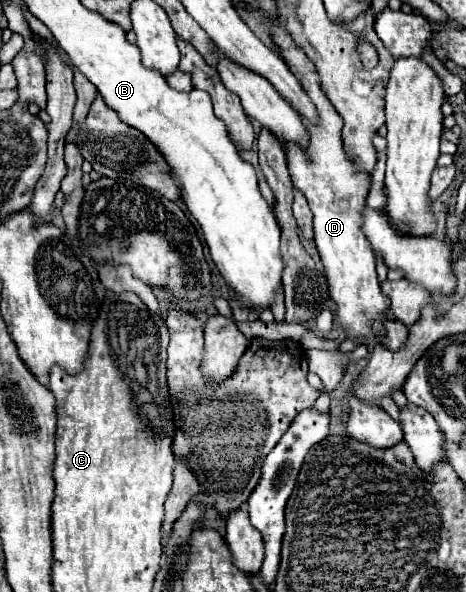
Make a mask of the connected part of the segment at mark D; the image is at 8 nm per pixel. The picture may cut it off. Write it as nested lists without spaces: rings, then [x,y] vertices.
[[[280,27],[270,37],[274,45],[280,49],[280,57],[296,75],[296,79],[300,81],[300,85],[304,87],[304,91],[308,93],[320,115],[318,123],[302,119],[310,137],[308,147],[300,147],[296,143],[284,143],[288,171],[292,175],[294,187],[304,193],[314,213],[314,241],[326,269],[330,297],[338,307],[336,315],[340,319],[340,325],[344,327],[344,331],[350,333],[350,337],[368,339],[368,335],[372,335],[374,329],[384,331],[382,319],[384,319],[384,309],[388,309],[388,297],[382,293],[376,277],[374,251],[372,245],[368,245],[368,239],[362,231],[362,211],[370,191],[370,179],[362,169],[358,169],[352,163],[352,159],[344,151],[340,135],[344,121],[324,95],[314,63],[306,59],[304,51],[292,41],[286,29]]]

